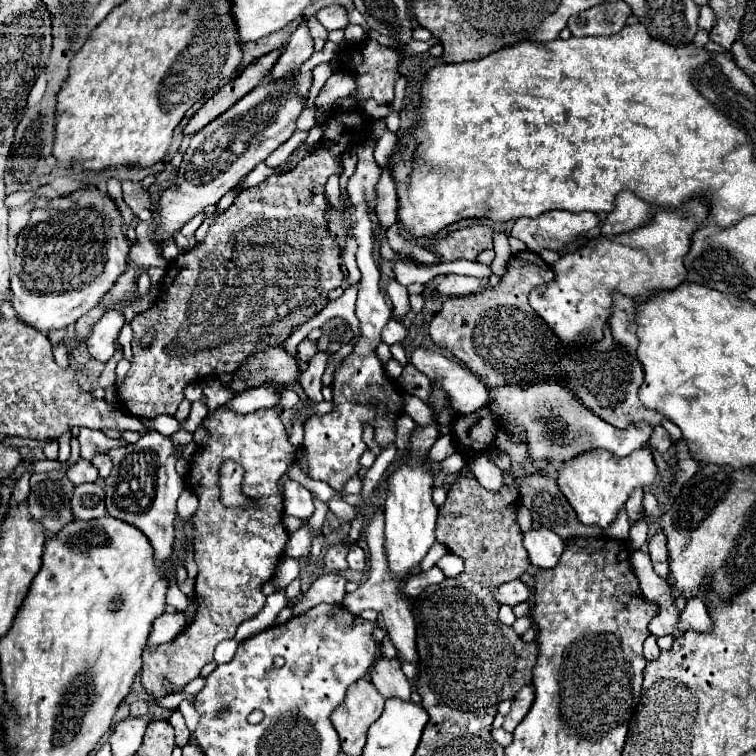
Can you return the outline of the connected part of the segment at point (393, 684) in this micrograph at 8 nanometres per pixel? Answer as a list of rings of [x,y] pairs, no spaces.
[[[378,659],[374,663],[374,667],[370,669],[370,679],[384,699],[398,697],[398,699],[410,701],[412,685],[406,679],[406,675],[402,673],[402,667],[400,667],[398,659],[390,659],[390,661]]]

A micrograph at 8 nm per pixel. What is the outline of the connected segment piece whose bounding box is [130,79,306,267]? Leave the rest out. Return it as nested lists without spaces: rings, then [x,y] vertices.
[[[292,79],[288,81],[266,81],[264,85],[258,85],[256,89],[252,89],[244,99],[240,99],[238,103],[234,103],[228,111],[224,111],[224,115],[218,115],[212,123],[208,123],[204,129],[200,129],[194,137],[190,147],[184,153],[184,159],[180,163],[180,173],[178,173],[178,187],[170,187],[162,193],[160,197],[160,217],[162,221],[158,223],[158,231],[156,235],[148,233],[148,223],[140,223],[136,225],[136,235],[138,235],[138,243],[130,247],[130,261],[134,265],[156,265],[156,267],[164,267],[166,259],[160,255],[160,245],[162,245],[162,235],[164,237],[174,237],[178,233],[178,229],[188,223],[196,213],[200,213],[204,207],[218,203],[220,197],[224,193],[228,193],[246,173],[250,173],[260,161],[264,161],[274,149],[278,149],[284,141],[288,141],[296,129],[296,119],[300,115],[300,111],[304,109],[304,101],[296,95],[292,95]]]

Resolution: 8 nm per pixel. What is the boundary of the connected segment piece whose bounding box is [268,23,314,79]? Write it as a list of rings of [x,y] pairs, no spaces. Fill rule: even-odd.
[[[306,23],[300,25],[292,37],[290,37],[290,43],[284,47],[280,59],[276,61],[276,65],[272,67],[268,79],[288,79],[288,75],[294,75],[296,69],[308,61],[314,53],[314,43],[312,43],[312,37],[308,35],[308,27]]]

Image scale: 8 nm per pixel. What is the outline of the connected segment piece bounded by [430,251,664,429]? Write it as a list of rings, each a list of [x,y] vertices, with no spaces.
[[[522,251],[512,255],[498,287],[464,297],[450,297],[442,305],[430,323],[432,341],[456,355],[488,387],[558,375],[566,377],[568,387],[588,409],[618,429],[628,429],[634,423],[660,425],[664,417],[658,411],[646,409],[638,399],[638,389],[644,379],[642,365],[624,347],[614,343],[608,327],[600,343],[570,355],[560,353],[556,337],[528,303],[534,281],[552,281],[552,277],[550,265],[538,253]]]

